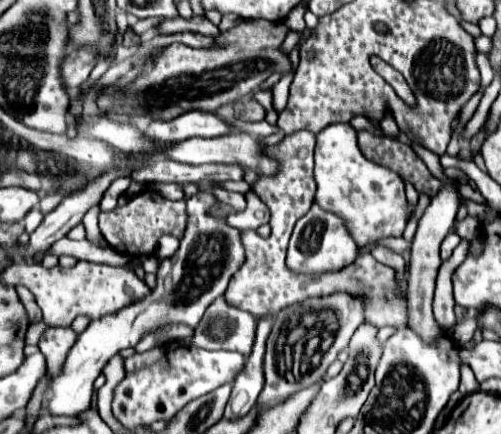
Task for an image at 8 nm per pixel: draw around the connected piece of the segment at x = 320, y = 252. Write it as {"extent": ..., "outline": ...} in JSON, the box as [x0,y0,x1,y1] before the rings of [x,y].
{"extent":[286,202,358,274],"outline":[[[314,202],[312,208],[306,212],[306,216],[302,216],[294,226],[286,264],[290,270],[298,274],[324,274],[348,266],[350,262],[354,262],[356,256],[358,256],[358,246],[350,230],[346,230],[346,222],[338,218],[334,212],[328,212]]]}

